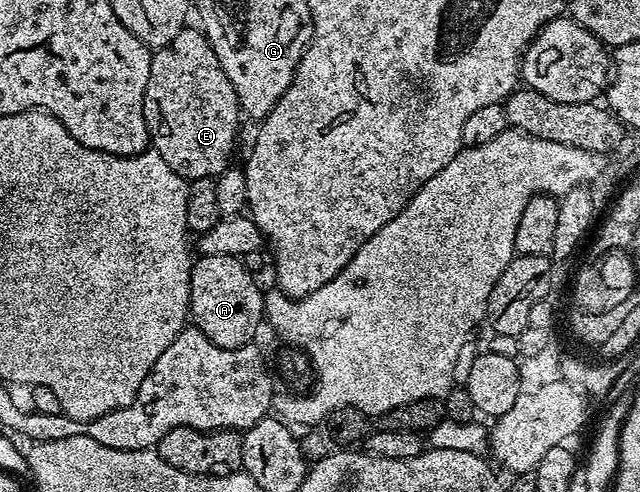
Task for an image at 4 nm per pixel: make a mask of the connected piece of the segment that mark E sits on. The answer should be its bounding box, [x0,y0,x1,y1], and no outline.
[143,28,243,180]

